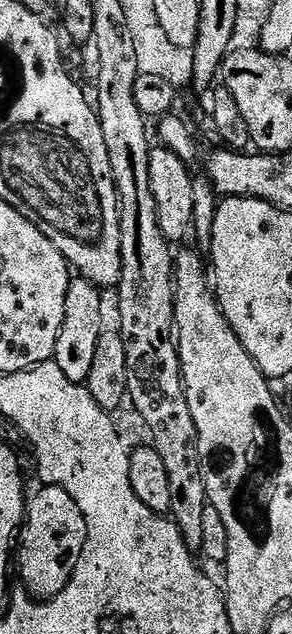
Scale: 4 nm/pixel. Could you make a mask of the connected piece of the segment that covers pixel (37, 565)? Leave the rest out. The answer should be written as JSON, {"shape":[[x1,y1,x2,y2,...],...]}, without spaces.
{"shape":[[47,484,39,487,39,492,29,497,24,523,20,529,20,544,22,540,22,549,16,552,16,572,22,575,21,583,31,596,39,600,51,600,72,578,76,566,80,562,80,554,84,554,86,545,86,523,84,514,80,514,80,506,76,506,76,498,68,494,55,484]]}

